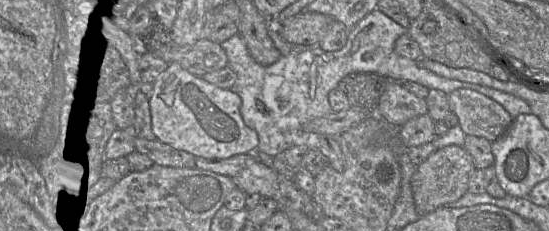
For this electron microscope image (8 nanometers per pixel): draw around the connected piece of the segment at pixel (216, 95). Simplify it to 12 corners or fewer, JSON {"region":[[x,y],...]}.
{"region":[[172,62],[153,83],[159,141],[196,157],[257,150],[241,98]]}

